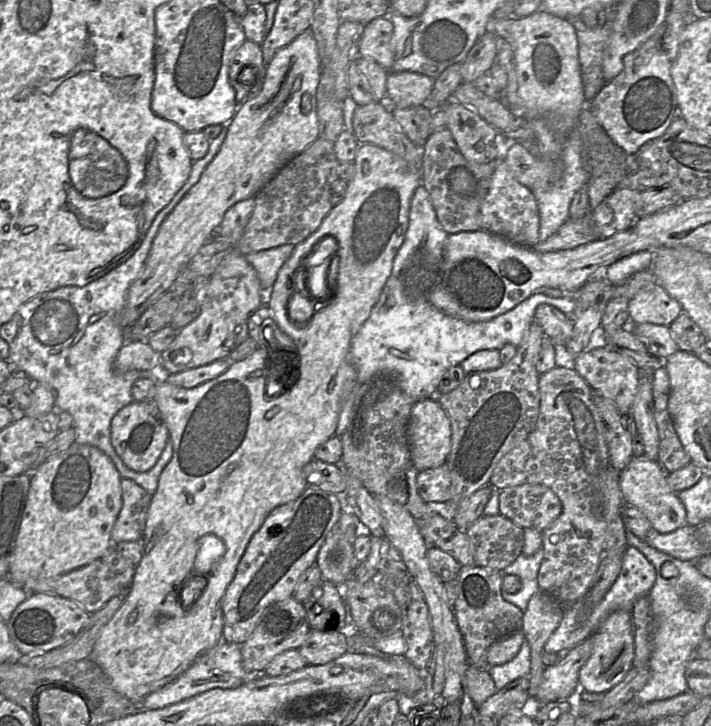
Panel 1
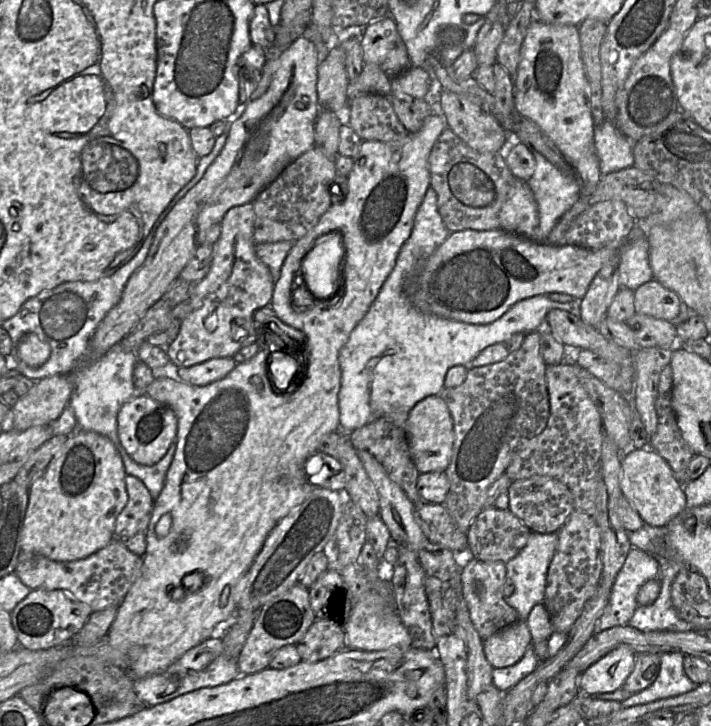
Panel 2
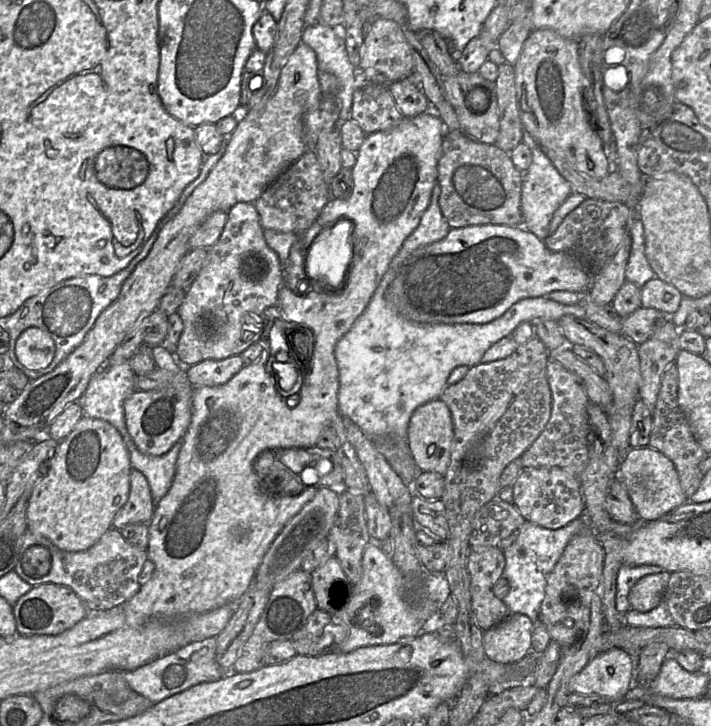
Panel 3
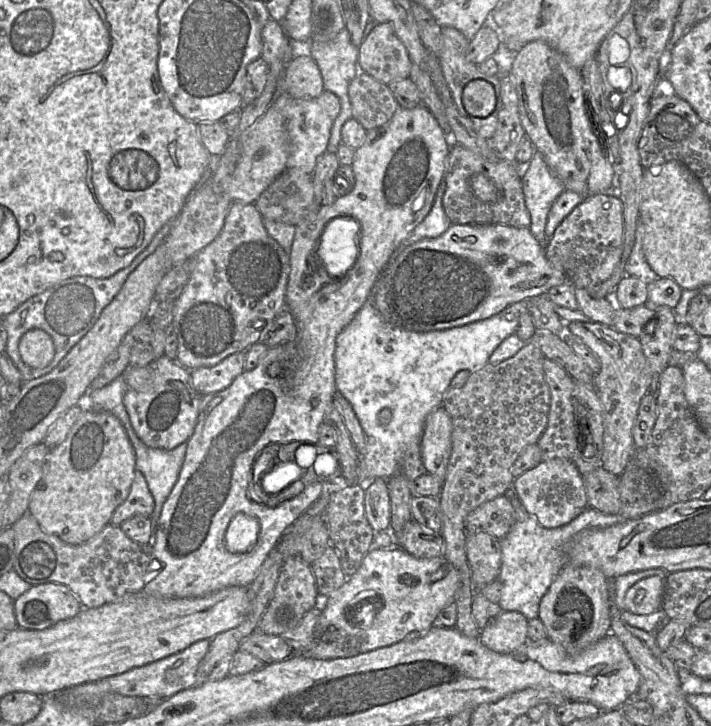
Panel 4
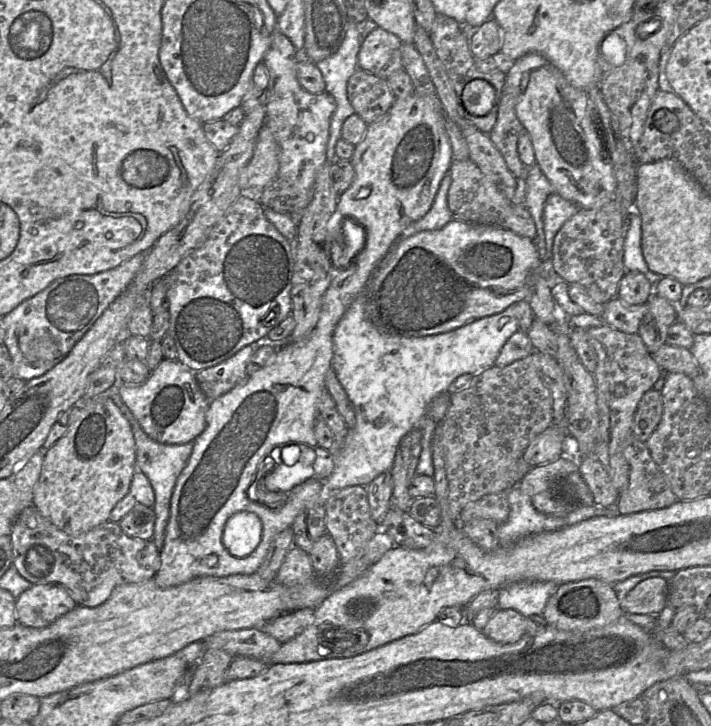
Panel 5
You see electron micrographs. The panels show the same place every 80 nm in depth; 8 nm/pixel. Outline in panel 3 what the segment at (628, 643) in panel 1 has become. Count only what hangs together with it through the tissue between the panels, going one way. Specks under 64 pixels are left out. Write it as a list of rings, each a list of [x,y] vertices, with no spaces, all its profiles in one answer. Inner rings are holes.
[[[613,648],[596,654],[570,679],[568,688],[570,693],[621,701],[633,684],[633,658],[625,650]]]

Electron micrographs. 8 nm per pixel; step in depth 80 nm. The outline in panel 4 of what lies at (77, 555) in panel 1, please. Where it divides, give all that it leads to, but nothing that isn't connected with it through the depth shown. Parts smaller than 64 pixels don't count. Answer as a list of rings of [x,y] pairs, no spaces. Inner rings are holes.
[[[84,408],[66,439],[57,446],[50,449],[43,464],[43,475],[34,489],[29,502],[28,513],[30,513],[39,523],[43,531],[58,536],[64,542],[71,545],[80,545],[98,535],[107,526],[113,516],[114,511],[128,497],[135,474],[135,452],[121,422],[111,413],[101,410]]]

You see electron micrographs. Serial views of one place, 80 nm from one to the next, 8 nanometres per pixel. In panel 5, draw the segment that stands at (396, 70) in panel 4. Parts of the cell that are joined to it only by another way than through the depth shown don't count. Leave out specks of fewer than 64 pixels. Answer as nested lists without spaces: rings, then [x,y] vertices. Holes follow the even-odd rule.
[[[377,27],[361,42],[358,53],[358,68],[387,80],[391,74],[403,69],[402,42],[393,33]]]

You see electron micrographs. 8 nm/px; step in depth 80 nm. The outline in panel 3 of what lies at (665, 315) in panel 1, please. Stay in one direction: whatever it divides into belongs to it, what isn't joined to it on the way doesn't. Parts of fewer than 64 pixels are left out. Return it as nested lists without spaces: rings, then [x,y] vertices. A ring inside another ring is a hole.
[[[655,276],[641,287],[641,307],[655,309],[671,316],[678,310],[682,296],[673,285]]]

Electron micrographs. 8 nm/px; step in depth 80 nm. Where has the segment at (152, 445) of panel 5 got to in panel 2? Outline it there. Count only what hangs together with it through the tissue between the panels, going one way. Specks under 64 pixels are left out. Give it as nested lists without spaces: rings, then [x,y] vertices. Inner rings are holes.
[[[175,440],[162,459],[152,466],[144,466],[136,463],[129,457],[123,447],[118,447],[117,451],[119,451],[122,459],[126,463],[126,465],[124,465],[126,475],[131,475],[140,479],[149,490],[152,499],[155,501],[164,487],[166,474],[176,451]]]

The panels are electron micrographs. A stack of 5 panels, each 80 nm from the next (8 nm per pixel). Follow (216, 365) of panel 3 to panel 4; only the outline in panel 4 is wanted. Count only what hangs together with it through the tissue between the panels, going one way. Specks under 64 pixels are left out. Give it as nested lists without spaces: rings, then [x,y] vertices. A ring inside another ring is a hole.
[[[238,352],[214,366],[189,370],[194,389],[200,395],[207,395],[228,388],[245,371],[245,358],[246,352]]]

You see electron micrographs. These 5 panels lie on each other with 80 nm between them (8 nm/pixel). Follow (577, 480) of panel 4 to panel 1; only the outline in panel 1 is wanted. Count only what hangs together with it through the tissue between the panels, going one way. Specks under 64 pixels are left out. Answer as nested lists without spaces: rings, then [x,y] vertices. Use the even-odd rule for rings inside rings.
[[[523,484],[500,492],[499,512],[523,529],[543,532],[561,514],[562,503],[546,486]]]

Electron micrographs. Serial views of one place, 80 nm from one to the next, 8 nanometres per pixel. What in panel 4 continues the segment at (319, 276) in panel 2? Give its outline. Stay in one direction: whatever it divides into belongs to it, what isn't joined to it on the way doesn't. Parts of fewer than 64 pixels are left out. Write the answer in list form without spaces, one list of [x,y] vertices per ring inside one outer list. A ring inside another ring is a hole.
[[[337,217],[326,225],[316,255],[327,273],[342,274],[354,265],[359,254],[359,232],[358,222],[351,217]]]

